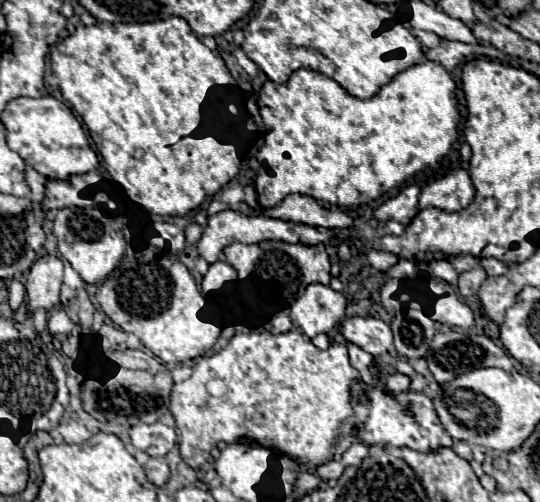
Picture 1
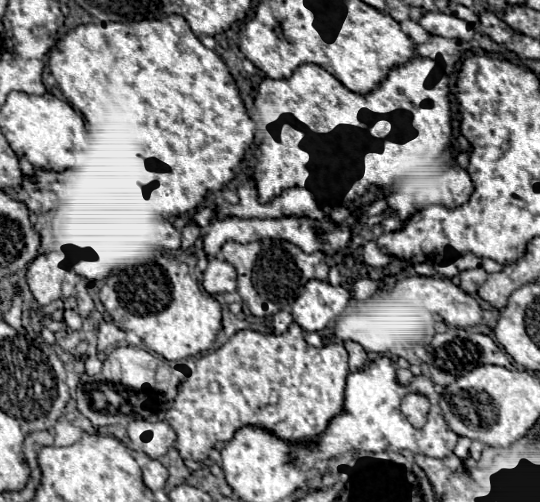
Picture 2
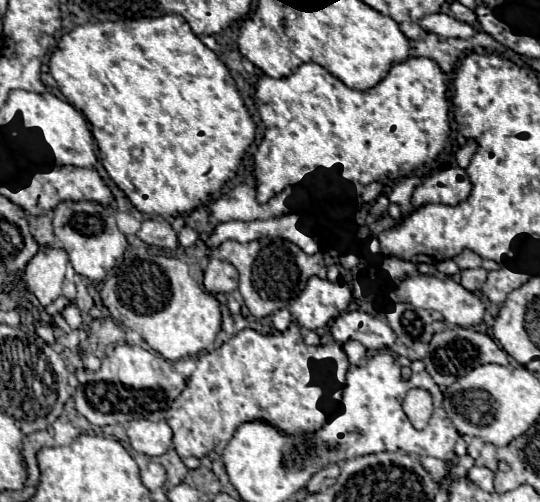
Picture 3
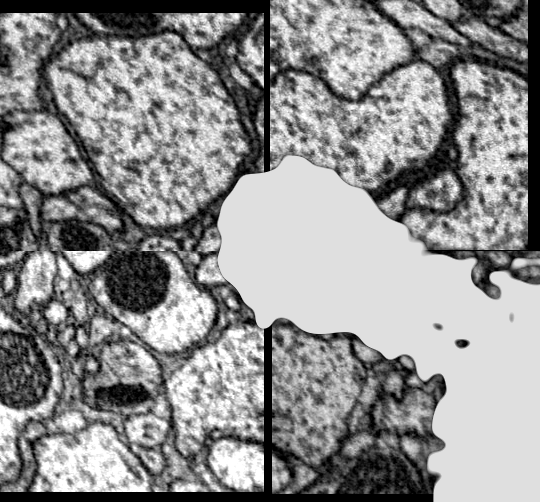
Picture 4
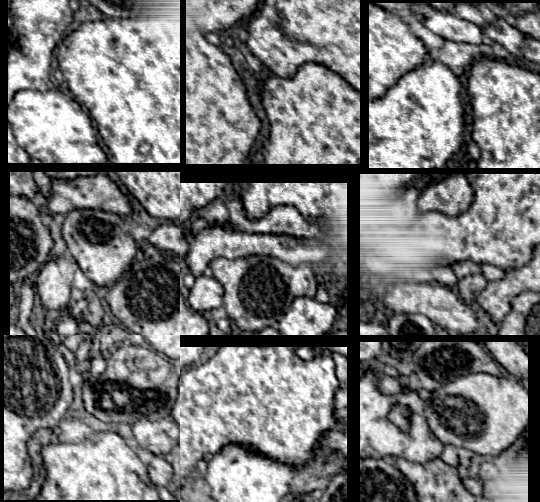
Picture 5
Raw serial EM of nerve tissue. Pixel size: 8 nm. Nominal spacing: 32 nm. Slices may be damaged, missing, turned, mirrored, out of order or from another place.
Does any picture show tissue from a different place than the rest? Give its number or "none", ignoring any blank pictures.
none

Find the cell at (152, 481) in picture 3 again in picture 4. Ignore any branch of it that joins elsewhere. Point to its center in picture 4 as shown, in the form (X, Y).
(154, 461)

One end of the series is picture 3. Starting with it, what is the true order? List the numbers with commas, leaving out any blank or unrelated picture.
3, 2, 5, 1, 4

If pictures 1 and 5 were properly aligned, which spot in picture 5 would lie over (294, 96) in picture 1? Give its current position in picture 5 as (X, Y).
(299, 92)

